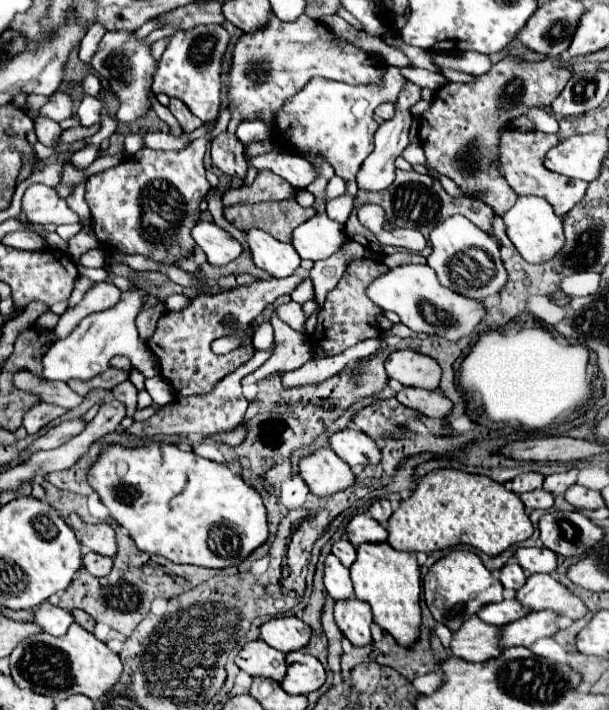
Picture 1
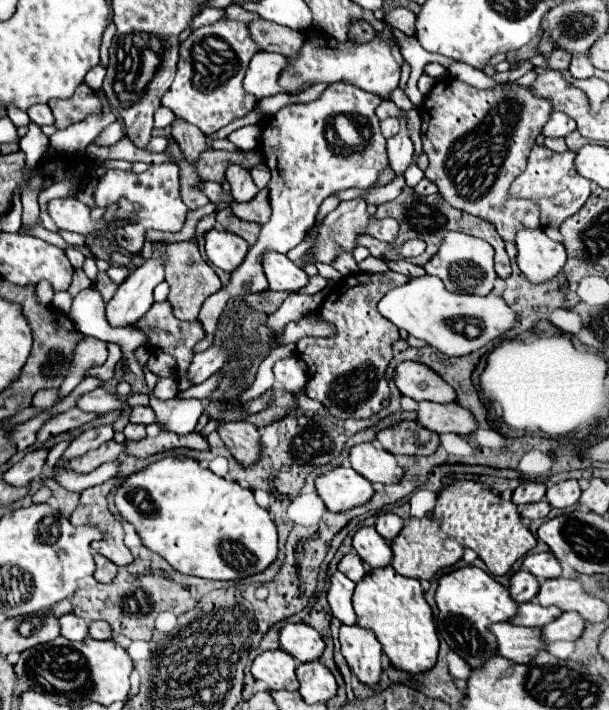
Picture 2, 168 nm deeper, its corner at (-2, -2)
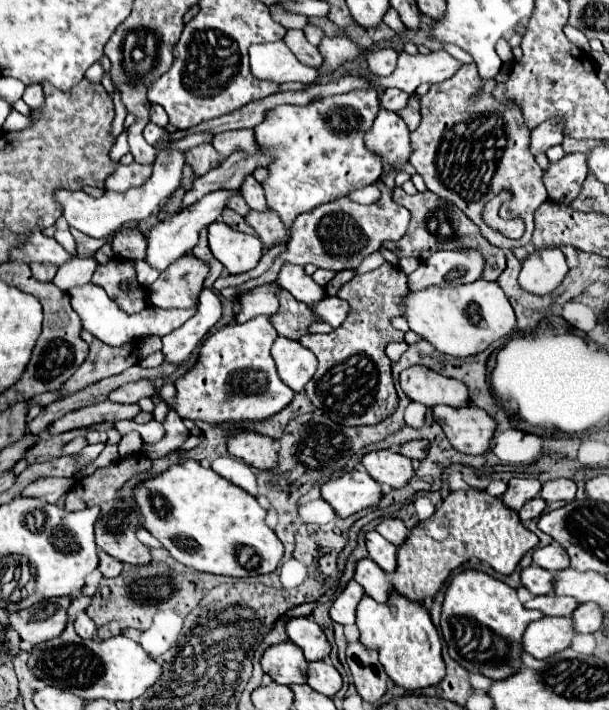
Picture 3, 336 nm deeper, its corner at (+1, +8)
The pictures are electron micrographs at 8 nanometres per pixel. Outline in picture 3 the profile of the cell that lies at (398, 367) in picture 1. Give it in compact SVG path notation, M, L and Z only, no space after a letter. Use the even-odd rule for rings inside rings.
M422 365L408 367L400 373L400 387L412 399L426 407L436 405L450 405L450 407L464 407L470 401L468 387L462 381L442 377Z

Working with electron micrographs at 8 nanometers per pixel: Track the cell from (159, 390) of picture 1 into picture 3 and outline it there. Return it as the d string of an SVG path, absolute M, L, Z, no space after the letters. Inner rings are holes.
M86 283L80 287L72 287L70 291L72 297L72 305L74 311L80 315L82 325L86 331L90 331L94 337L98 337L102 343L112 345L112 347L120 347L126 341L134 341L134 339L142 339L146 335L166 335L172 333L174 329L178 329L180 325L184 325L196 311L188 309L188 311L178 311L178 309L158 309L158 307L148 307L142 313L136 315L128 315L124 313L108 295L106 291L102 291L98 285L94 283Z

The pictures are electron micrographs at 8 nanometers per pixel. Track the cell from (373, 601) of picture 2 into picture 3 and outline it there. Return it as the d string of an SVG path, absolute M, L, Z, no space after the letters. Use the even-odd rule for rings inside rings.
M394 591L386 605L378 605L366 595L356 609L356 627L360 629L360 643L378 651L380 665L394 685L416 691L434 687L444 679L446 665L442 659L442 643L424 605L414 605L414 601L406 601L406 597L398 597Z

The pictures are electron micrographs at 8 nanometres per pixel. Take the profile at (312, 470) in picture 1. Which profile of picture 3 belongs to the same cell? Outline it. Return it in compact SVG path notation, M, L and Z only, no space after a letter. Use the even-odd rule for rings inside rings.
M358 467L356 471L344 473L342 477L322 485L322 499L328 501L342 519L362 509L376 507L380 497L380 485L366 473L364 467Z

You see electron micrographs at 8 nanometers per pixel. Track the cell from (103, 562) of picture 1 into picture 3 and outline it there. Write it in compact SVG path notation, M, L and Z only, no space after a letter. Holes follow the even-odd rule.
M100 551L98 555L100 555L100 565L98 565L100 573L102 573L104 577L118 577L120 571L122 571L122 567L124 567L124 563L118 561L118 559L114 559L114 557L110 557L110 555L104 553L104 551Z

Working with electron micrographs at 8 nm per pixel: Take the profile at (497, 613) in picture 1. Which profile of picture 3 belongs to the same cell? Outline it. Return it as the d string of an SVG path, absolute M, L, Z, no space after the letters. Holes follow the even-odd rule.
M540 595L534 597L532 601L524 603L526 609L538 609L544 615L572 615L574 609L578 607L578 601L574 601L572 597L558 597L558 595Z

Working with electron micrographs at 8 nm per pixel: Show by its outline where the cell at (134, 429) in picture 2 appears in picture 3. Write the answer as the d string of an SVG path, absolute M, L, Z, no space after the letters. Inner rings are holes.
M132 431L132 433L124 435L122 441L118 443L118 449L120 449L120 457L128 457L128 455L134 455L134 453L140 453L142 451L142 437L140 437L140 433Z

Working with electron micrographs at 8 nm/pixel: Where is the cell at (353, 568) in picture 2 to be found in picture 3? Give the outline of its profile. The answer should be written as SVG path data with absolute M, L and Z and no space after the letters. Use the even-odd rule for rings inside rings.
M362 559L356 565L356 575L354 579L364 587L364 591L378 603L386 603L390 599L392 585L388 581L388 575L372 561L372 559Z

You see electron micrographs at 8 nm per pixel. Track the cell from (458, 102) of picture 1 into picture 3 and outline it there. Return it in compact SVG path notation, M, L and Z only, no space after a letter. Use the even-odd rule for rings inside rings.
M470 63L470 65L462 65L462 69L450 81L444 81L444 85L432 85L430 91L422 97L422 121L420 121L418 129L410 133L412 149L414 149L414 157L410 157L410 163L422 175L426 187L432 193L442 197L444 201L450 201L470 221L474 221L474 225L480 229L482 237L488 243L492 243L492 245L496 245L500 249L514 251L514 249L526 247L530 243L532 229L534 229L534 213L548 199L548 193L546 193L546 187L542 183L542 169L538 167L534 157L530 157L530 153L528 153L530 151L528 149L530 131L526 129L526 125L522 121L522 115L518 113L518 107L514 103L494 101L494 97L492 97L494 83L496 81L488 81L482 97L476 103L472 103L470 97L476 93L476 89L480 89L482 79L478 77L476 65ZM502 191L512 193L512 199L508 199L508 207L510 207L508 217L520 217L524 221L524 225L526 225L526 231L524 231L522 239L518 239L518 241L510 241L510 239L502 237L500 233L486 227L484 221L482 221L484 205Z

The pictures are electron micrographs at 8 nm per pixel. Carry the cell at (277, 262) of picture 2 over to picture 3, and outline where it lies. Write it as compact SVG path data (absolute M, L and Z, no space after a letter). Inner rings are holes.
M284 265L282 273L278 275L278 283L282 285L282 289L290 291L298 301L302 301L310 307L328 297L326 289L320 287L318 283L314 283L314 279L310 275L306 275L304 269L298 265Z

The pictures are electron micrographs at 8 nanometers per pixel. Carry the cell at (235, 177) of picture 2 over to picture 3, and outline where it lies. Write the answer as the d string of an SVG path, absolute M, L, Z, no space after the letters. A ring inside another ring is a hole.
M246 177L246 181L242 183L240 187L242 191L242 197L246 199L246 203L254 209L254 211L268 211L268 203L266 203L266 197L264 197L264 189L262 185L254 179L254 177Z

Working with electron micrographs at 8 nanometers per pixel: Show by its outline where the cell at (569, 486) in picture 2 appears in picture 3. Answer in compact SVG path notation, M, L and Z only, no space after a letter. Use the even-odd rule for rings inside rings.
M570 479L548 481L548 483L542 485L542 491L540 491L540 497L546 503L552 503L552 501L572 501L574 495L576 495L576 483L570 481Z

